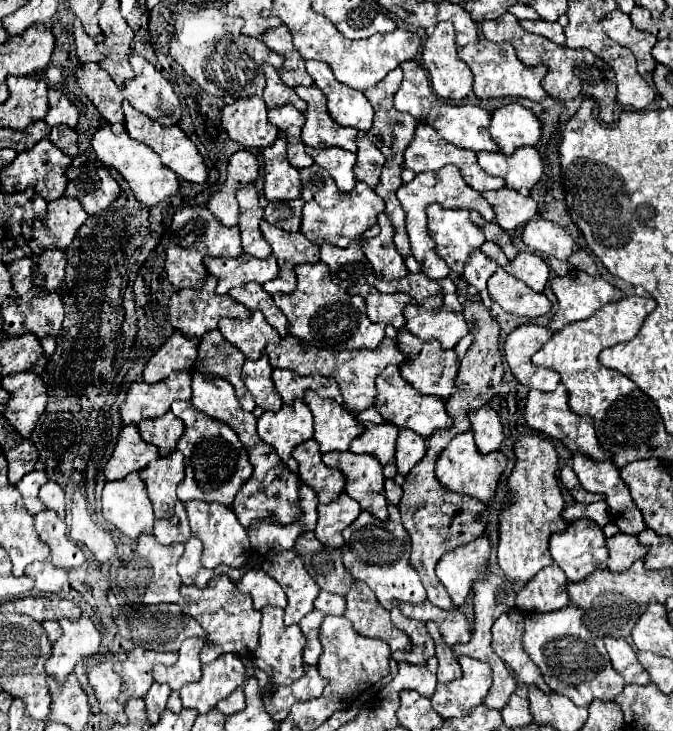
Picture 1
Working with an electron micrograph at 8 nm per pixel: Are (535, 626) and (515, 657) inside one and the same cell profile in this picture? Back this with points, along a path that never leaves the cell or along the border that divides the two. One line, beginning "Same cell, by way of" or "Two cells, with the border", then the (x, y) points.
Two cells, with the border (526, 613), (522, 647), (530, 656), (530, 659), (540, 668), (551, 692)

